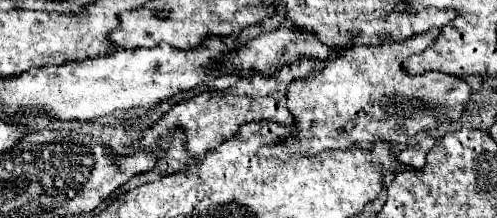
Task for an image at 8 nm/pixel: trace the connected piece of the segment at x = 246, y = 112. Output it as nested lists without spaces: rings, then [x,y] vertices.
[[[302,60],[298,66],[286,66],[286,70],[278,70],[274,78],[262,78],[254,74],[254,78],[240,78],[232,88],[226,90],[210,90],[196,94],[192,98],[186,98],[170,108],[154,126],[146,128],[140,136],[140,146],[148,148],[156,144],[156,140],[168,136],[172,130],[184,130],[186,144],[184,150],[200,160],[208,150],[214,146],[220,146],[222,140],[230,138],[230,134],[238,132],[238,126],[248,122],[278,122],[282,126],[292,126],[292,118],[286,106],[282,106],[282,98],[286,94],[286,82],[294,82],[294,78],[302,78],[302,74],[310,74],[310,70],[316,70],[322,66],[318,60]]]

